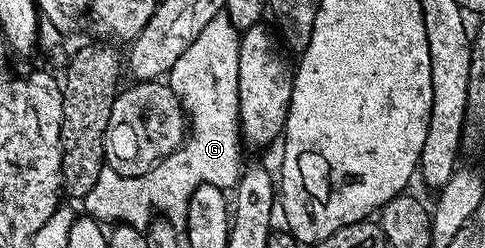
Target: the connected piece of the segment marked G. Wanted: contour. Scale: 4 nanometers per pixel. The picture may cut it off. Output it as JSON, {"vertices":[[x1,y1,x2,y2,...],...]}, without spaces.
{"vertices":[[227,16,216,17,197,38,186,52,179,56,166,75,166,84,174,92,174,96,181,106,186,108,186,137,180,144,177,153,166,156,156,165,154,170,146,172,137,178,122,178,118,172,107,168,98,172,98,180,94,188,86,192,82,200,83,213,104,224,123,224,133,226,135,230,147,231,148,223,153,221,154,213,163,216,172,223,172,227,180,232,188,225,188,205,194,188,202,184,217,186,228,192,239,182,242,173,240,150,242,139,240,136,240,101,238,100,238,56,240,55,240,35,235,24]]}

